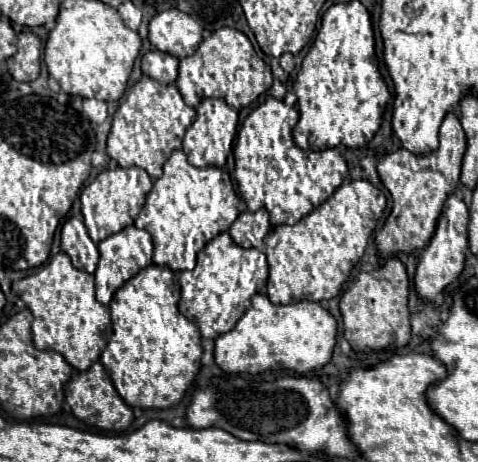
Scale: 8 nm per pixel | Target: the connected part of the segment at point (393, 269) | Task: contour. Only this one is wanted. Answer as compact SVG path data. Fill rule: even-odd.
M389 257L383 265L375 267L371 273L361 271L353 287L343 293L339 309L343 315L343 333L351 345L367 345L371 349L403 347L411 339L409 325L409 277L405 265L397 257Z

